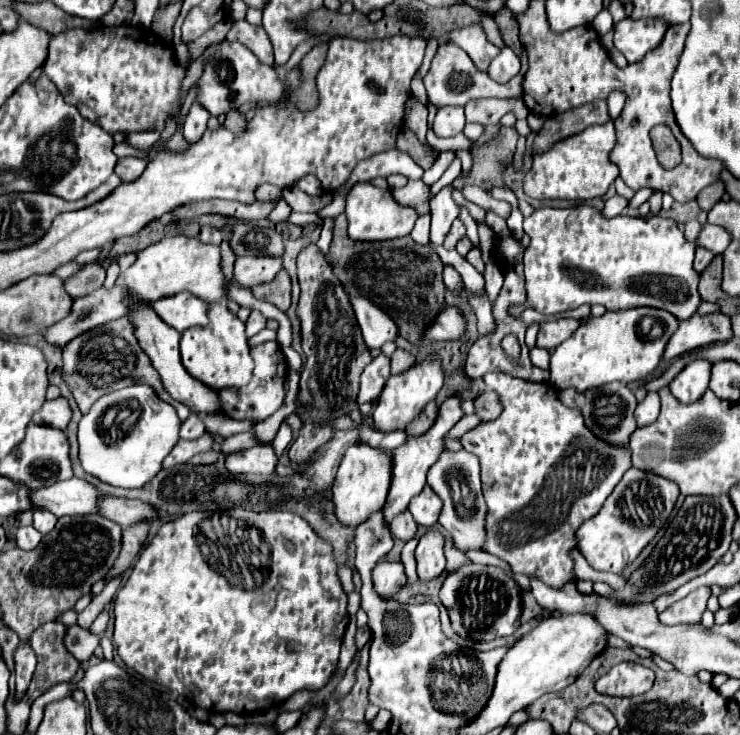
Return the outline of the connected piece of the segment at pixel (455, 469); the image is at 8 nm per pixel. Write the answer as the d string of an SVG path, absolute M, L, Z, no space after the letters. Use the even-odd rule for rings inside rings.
M464 450L442 452L438 462L428 470L428 484L444 502L438 522L452 534L454 546L460 552L482 550L482 544L486 542L486 502L480 488L478 458Z

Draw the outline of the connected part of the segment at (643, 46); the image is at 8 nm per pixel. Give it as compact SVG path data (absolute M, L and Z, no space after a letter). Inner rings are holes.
M624 18L614 24L614 46L628 58L638 62L648 50L660 44L668 24L660 18Z

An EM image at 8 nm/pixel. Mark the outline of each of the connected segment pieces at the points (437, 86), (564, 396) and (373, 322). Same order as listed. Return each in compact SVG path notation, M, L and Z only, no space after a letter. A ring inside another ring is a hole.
M442 44L442 46L438 46L430 72L424 76L424 86L428 92L430 104L434 104L436 108L444 108L444 106L464 106L468 100L486 98L486 96L492 96L492 98L522 96L522 80L524 80L524 76L518 74L510 82L498 84L496 80L490 80L490 76L486 76L486 72L478 70L474 66L474 62L470 60L470 56L466 56L466 52L462 52L462 48L458 48L456 44Z
M610 382L604 384L602 388L590 390L590 392L574 392L574 388L568 390L560 390L560 400L570 406L570 408L580 408L586 420L586 426L602 440L608 440L612 444L628 444L630 434L636 428L636 420L634 420L634 408L636 408L636 396L632 394L632 390L626 384L618 384L618 382Z
M358 296L358 298L352 298L352 308L360 324L364 342L370 350L378 350L382 348L382 344L394 342L398 338L398 328L394 320L374 302Z

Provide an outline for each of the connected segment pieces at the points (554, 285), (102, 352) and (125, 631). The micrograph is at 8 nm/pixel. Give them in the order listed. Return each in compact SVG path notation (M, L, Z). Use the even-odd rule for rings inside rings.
M576 206L576 208L540 208L534 210L528 218L524 218L524 232L530 236L530 244L524 252L524 276L526 276L526 292L528 292L528 306L536 308L542 314L558 314L558 312L566 312L572 308L578 308L582 304L602 304L606 310L622 310L622 308L636 308L636 306L654 306L654 308L662 308L672 312L678 320L686 320L690 318L696 308L700 306L702 298L698 294L698 278L700 274L694 272L694 250L696 246L692 242L686 240L684 232L678 228L678 224L672 218L662 218L662 216L614 216L614 218L606 218L602 214L600 208L592 208L592 206Z
M122 318L122 320L112 320L106 322L98 328L92 328L90 332L84 332L82 336L76 336L70 340L70 344L64 346L64 366L62 366L62 378L70 392L74 394L82 414L90 410L90 406L104 396L106 392L114 392L118 388L130 386L130 384L150 384L162 400L168 400L178 416L186 420L190 416L190 408L186 408L182 402L170 400L170 394L162 388L162 380L158 372L154 370L150 358L144 354L144 350L138 346L138 340L132 334L132 324Z
M230 508L220 512L190 512L182 518L166 522L146 550L140 554L136 566L128 580L120 586L114 598L114 638L112 642L118 648L118 656L126 662L129 672L136 673L144 679L154 680L168 690L174 690L188 698L190 704L200 706L208 712L236 712L236 714L254 714L268 710L274 704L284 702L296 690L308 688L318 690L326 686L336 668L340 644L350 622L346 610L346 592L336 574L336 560L332 556L332 546L326 540L320 540L310 524L290 512L252 512L244 508Z

